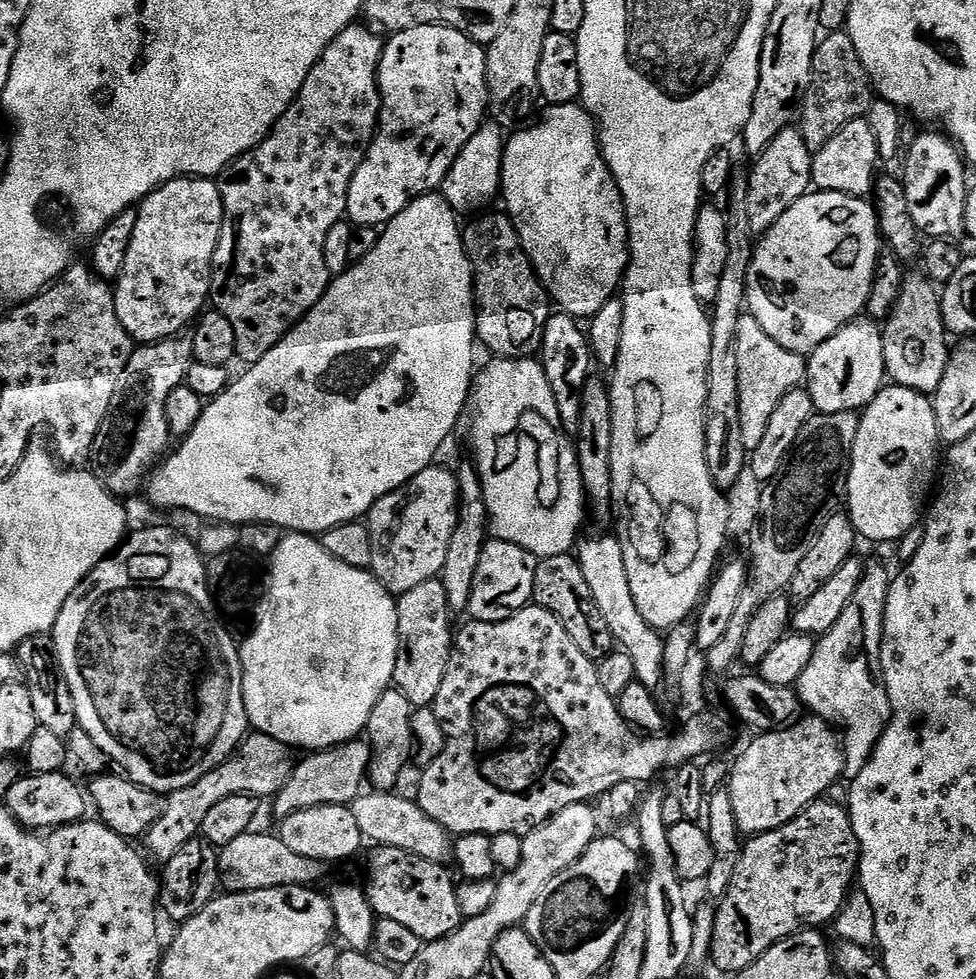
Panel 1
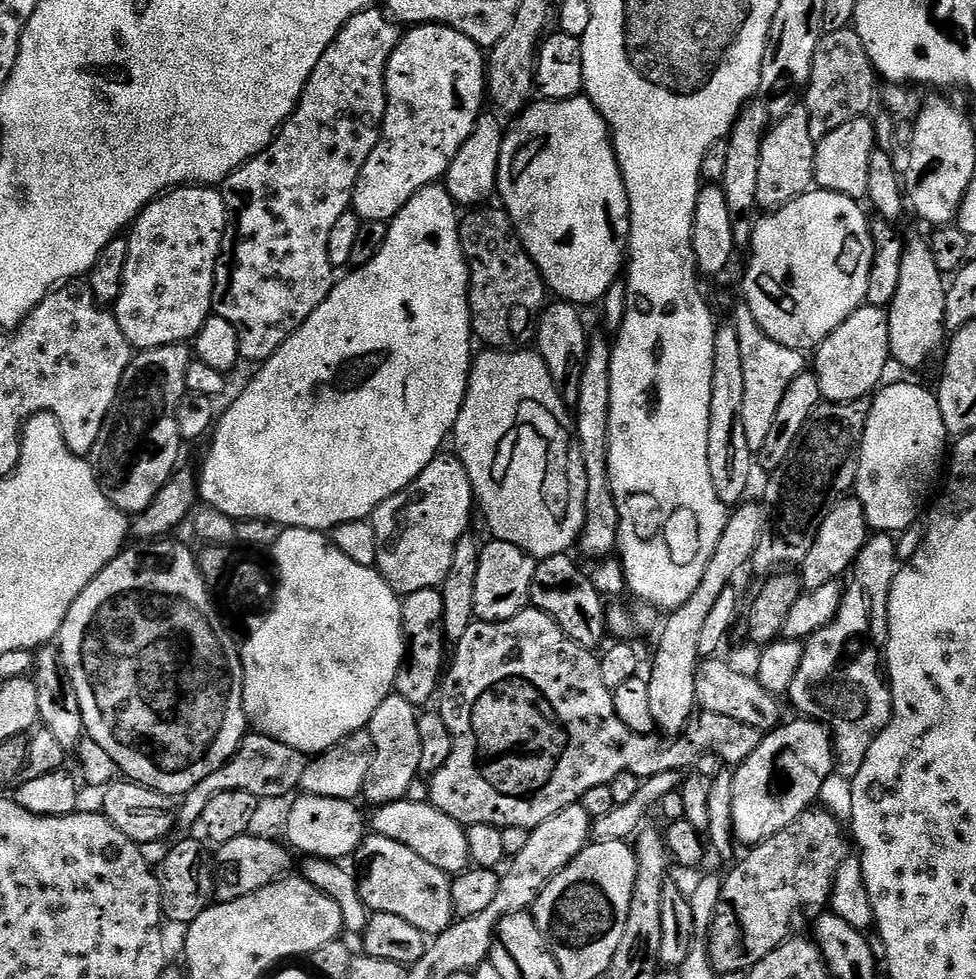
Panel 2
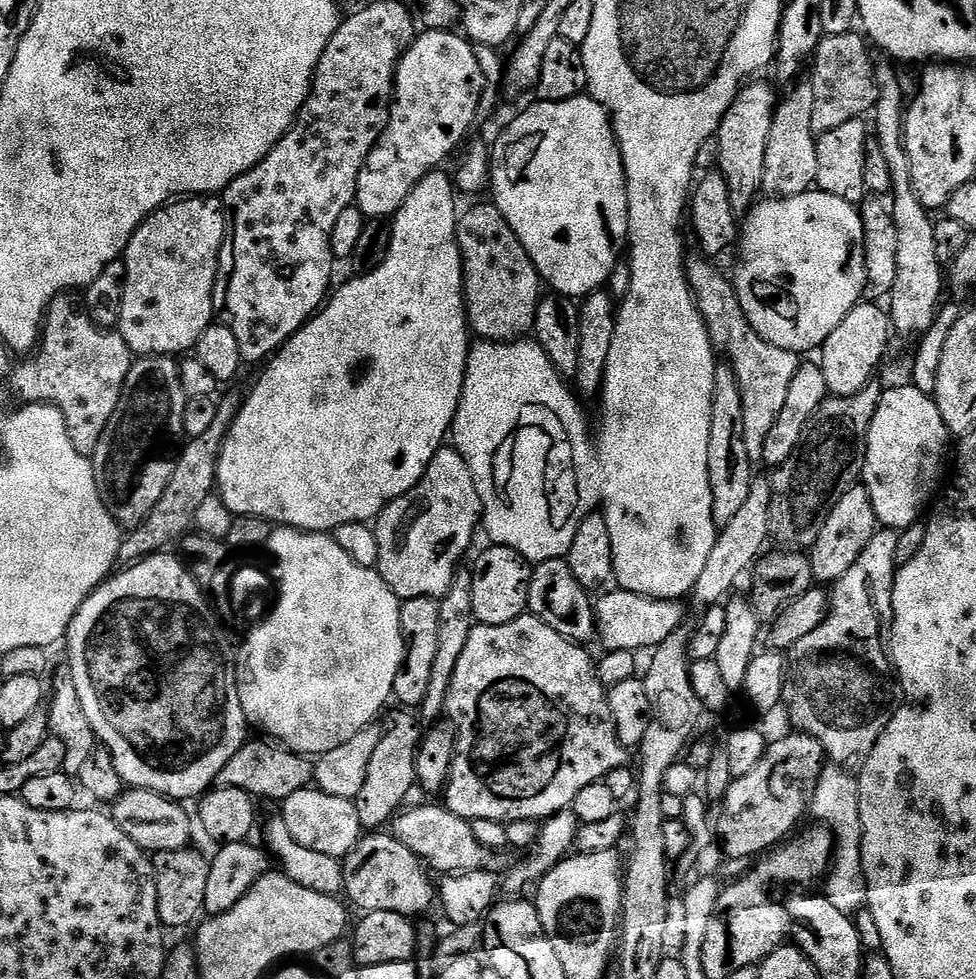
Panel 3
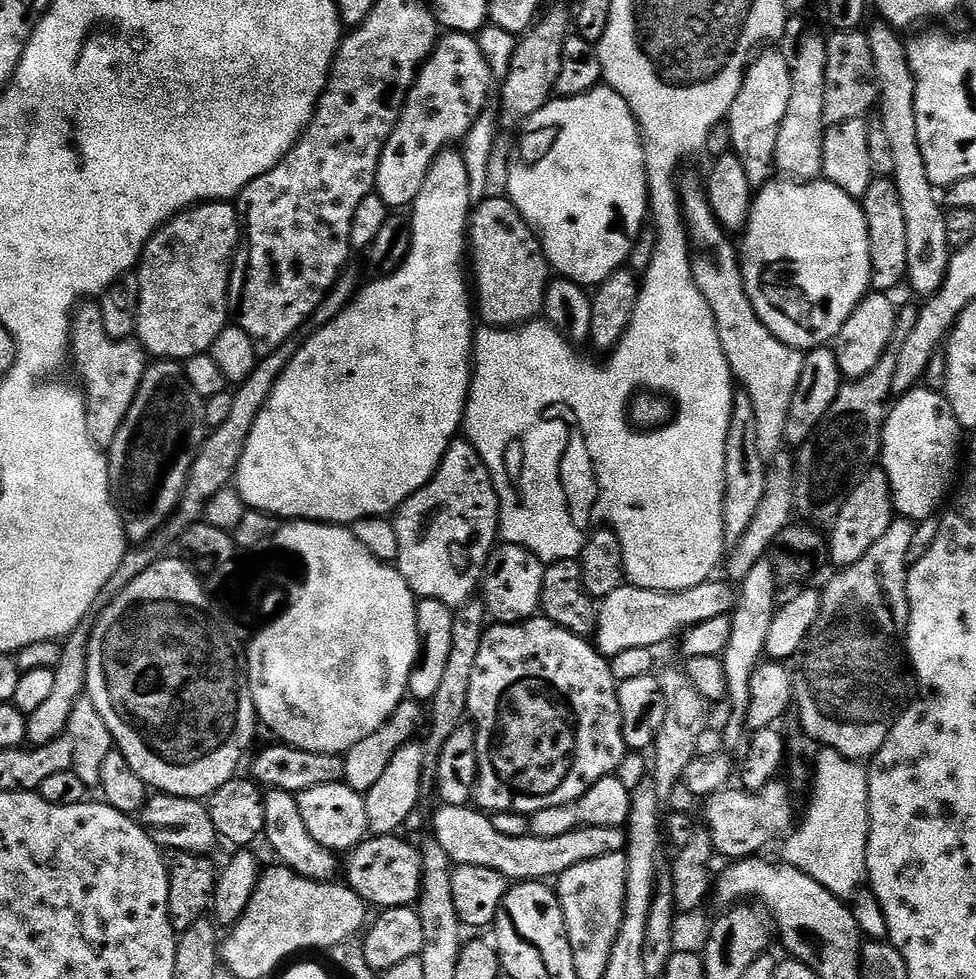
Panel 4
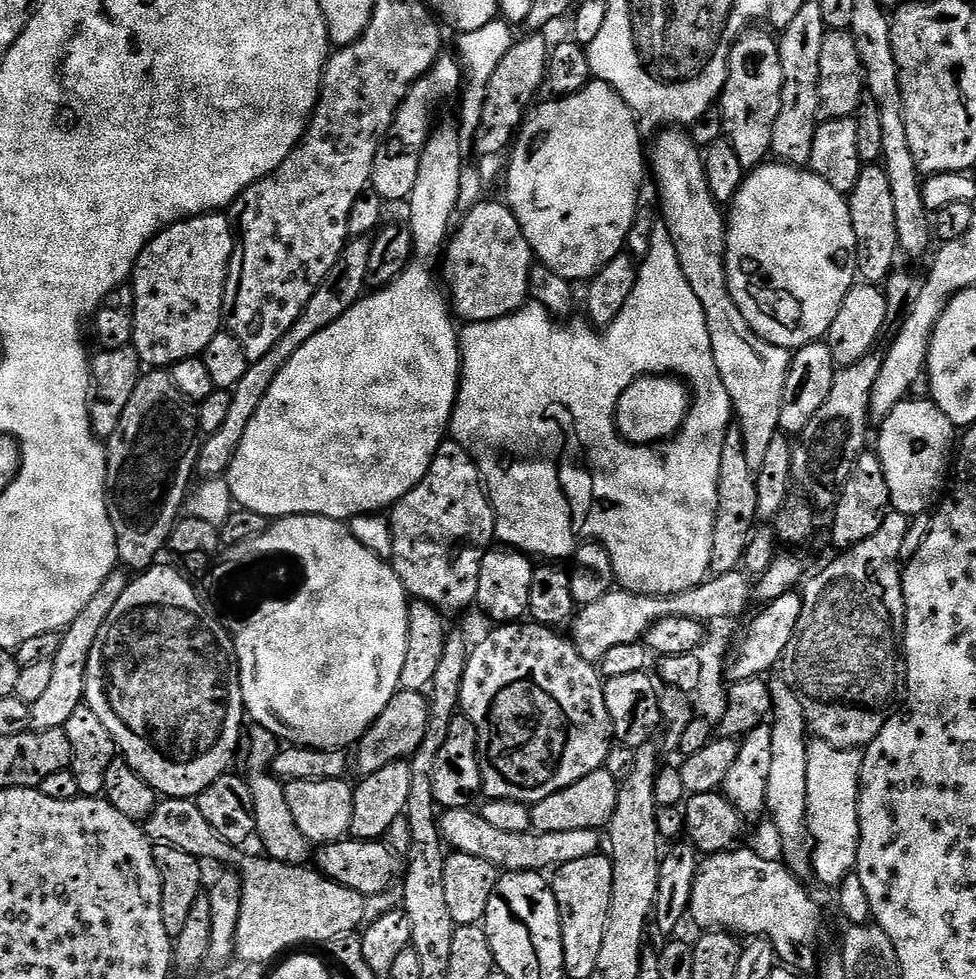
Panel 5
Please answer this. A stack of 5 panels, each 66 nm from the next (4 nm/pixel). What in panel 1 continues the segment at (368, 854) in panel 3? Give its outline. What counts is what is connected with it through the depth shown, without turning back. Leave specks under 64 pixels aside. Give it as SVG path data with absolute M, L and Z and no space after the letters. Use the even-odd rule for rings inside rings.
M380 846L375 851L368 868L366 891L379 919L402 922L402 926L418 934L421 942L446 938L460 928L462 915L456 893L458 884L452 881L443 863L418 858L397 848Z

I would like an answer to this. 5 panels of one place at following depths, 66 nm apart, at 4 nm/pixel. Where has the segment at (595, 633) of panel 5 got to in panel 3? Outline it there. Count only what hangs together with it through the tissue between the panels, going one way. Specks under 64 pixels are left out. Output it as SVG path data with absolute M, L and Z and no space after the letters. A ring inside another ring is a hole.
M605 591L605 596L601 600L597 599L594 604L598 640L605 644L608 652L630 651L636 654L640 652L639 648L652 650L685 623L683 603L680 600L654 600L651 596L615 591Z

